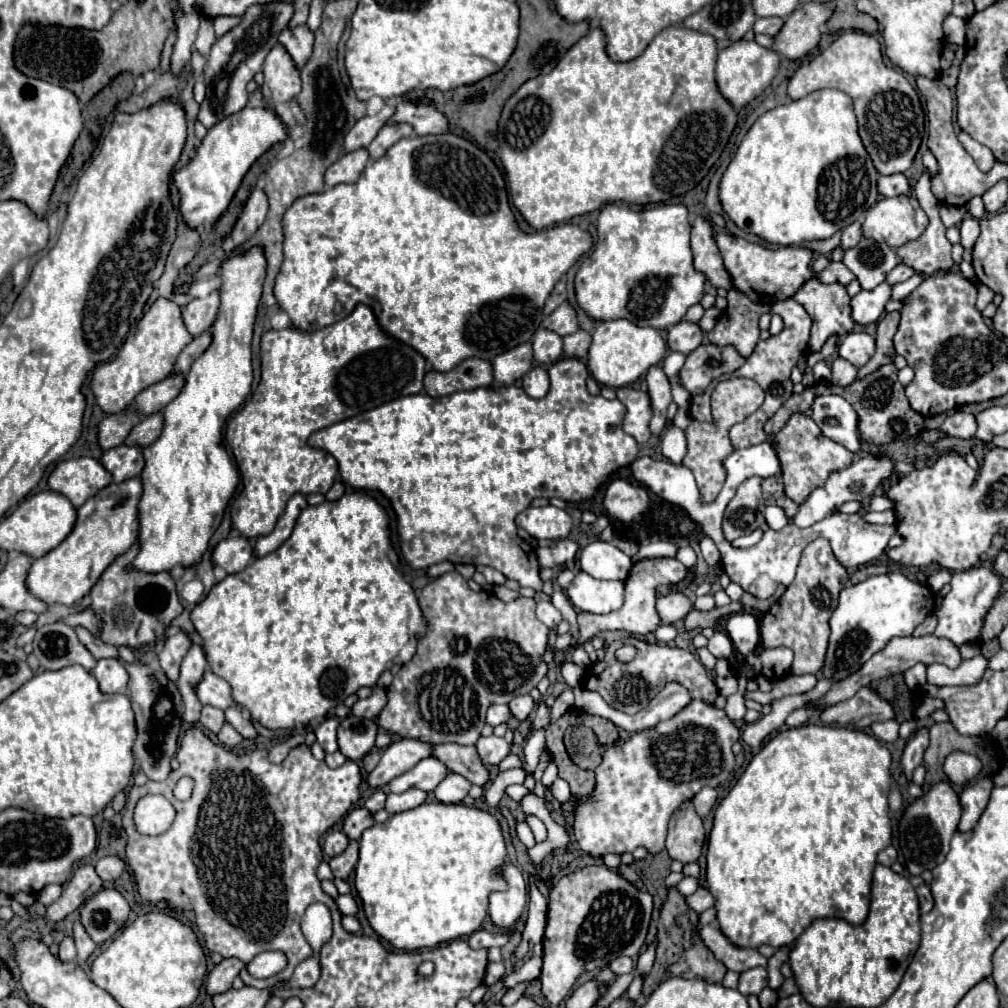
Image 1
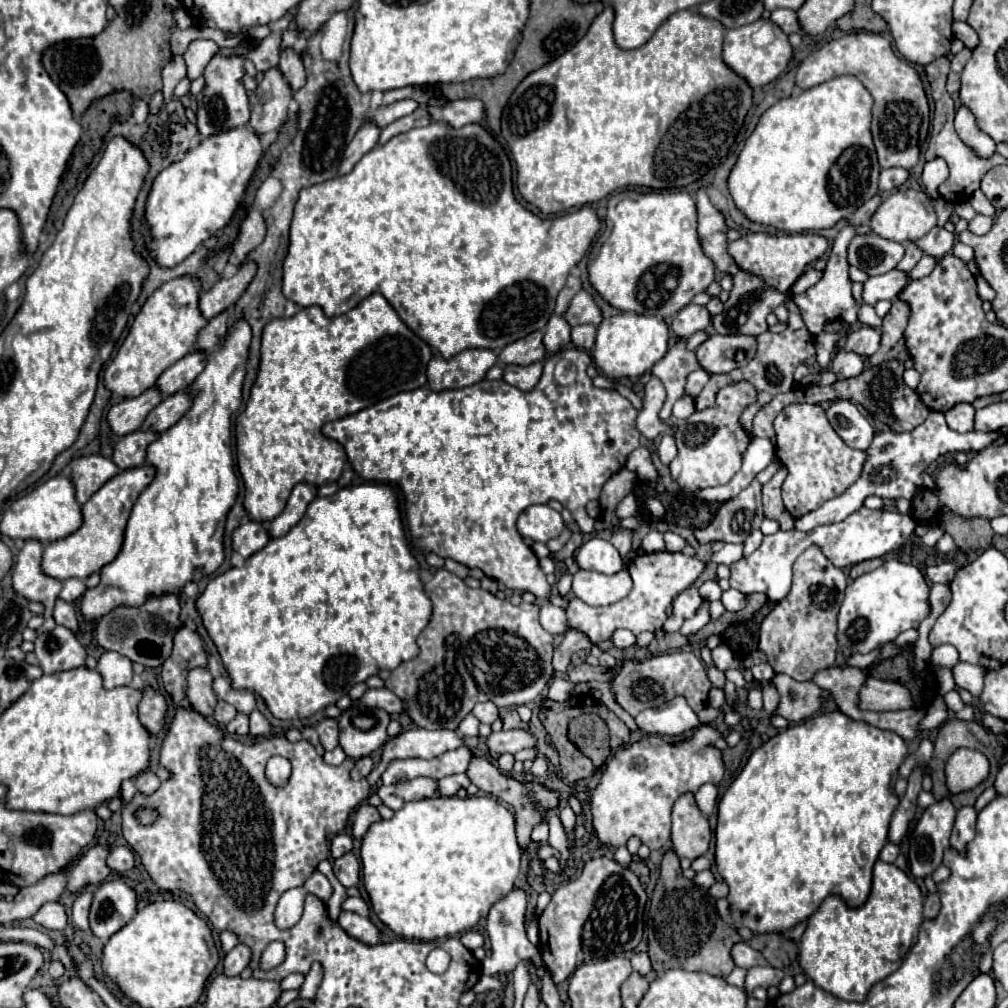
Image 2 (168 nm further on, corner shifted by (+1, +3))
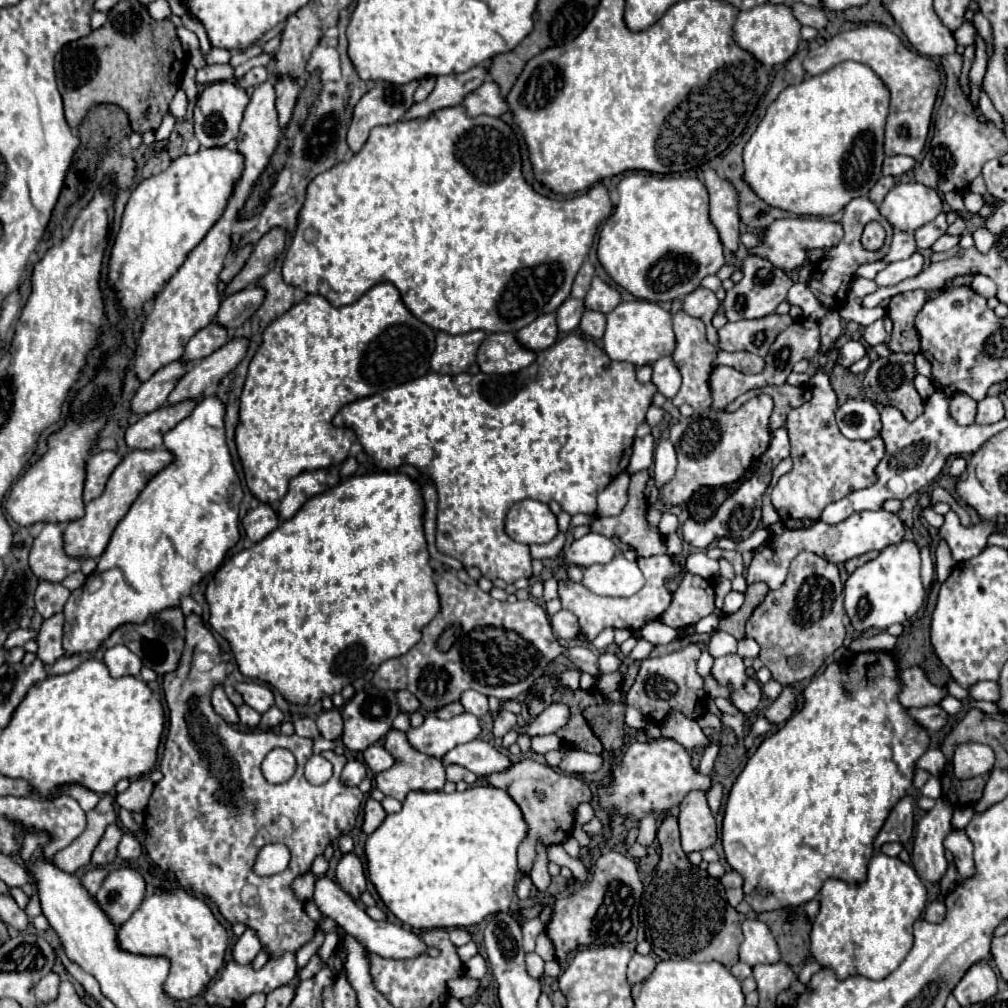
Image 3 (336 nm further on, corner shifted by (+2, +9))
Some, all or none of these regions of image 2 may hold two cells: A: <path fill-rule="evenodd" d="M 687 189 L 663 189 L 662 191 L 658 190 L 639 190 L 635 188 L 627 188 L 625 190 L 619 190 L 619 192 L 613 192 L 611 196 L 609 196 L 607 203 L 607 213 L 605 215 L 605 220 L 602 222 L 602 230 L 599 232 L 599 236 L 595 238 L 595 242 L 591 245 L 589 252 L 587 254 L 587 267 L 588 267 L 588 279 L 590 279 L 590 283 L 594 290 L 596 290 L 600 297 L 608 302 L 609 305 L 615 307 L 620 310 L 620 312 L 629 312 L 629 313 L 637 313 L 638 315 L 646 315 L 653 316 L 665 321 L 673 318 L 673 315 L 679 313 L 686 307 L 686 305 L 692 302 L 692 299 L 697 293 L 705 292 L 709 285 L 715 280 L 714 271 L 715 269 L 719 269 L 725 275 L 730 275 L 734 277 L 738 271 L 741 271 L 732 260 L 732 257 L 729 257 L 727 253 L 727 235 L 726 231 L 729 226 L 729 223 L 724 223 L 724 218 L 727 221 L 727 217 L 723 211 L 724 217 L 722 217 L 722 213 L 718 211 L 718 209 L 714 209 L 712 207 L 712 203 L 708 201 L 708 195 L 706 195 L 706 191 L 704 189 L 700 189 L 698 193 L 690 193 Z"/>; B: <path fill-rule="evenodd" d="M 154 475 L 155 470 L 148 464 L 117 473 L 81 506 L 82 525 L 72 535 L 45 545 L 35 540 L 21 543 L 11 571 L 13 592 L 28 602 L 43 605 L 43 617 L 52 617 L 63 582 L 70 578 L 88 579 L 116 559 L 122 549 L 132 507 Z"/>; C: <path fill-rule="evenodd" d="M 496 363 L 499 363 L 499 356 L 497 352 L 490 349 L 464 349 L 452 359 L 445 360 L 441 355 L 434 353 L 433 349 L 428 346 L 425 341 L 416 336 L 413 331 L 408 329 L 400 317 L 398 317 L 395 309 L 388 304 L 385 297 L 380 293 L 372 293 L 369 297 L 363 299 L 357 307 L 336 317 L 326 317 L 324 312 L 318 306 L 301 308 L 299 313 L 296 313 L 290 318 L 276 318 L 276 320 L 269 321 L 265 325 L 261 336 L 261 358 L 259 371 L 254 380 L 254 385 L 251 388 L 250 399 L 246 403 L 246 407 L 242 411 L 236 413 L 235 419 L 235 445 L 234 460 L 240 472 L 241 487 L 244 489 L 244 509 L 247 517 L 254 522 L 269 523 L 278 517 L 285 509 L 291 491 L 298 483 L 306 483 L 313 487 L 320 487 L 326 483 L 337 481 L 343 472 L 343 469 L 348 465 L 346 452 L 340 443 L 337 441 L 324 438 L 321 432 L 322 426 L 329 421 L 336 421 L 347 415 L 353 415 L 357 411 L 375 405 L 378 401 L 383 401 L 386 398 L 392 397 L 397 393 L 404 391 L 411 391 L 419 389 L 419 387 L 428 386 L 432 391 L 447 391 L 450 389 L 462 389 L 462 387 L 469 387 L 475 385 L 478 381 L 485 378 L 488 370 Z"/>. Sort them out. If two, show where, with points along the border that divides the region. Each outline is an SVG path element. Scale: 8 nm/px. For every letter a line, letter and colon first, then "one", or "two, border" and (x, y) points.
A: two, border (693, 194), (697, 239), (701, 246), (701, 251), (715, 268)
B: two, border (44, 545), (41, 552), (40, 567), (46, 574), (62, 582)
C: two, border (434, 353), (427, 363), (425, 370), (427, 385)

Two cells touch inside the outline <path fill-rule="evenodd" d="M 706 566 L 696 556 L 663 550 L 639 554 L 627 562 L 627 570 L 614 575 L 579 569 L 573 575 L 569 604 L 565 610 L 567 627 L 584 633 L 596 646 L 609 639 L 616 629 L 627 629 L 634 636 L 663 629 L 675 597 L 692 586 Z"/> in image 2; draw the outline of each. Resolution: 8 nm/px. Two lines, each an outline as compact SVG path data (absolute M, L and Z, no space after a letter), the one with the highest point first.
M668 550L639 554L627 562L627 571L633 581L632 590L627 597L612 605L593 607L581 599L569 597L566 608L567 627L576 629L586 635L593 645L606 641L616 629L627 629L640 635L645 631L656 632L663 629L664 621L669 617L668 611L682 591L692 586L705 571L707 564L696 556L684 553L669 553Z
M579 569L573 575L570 597L581 599L593 607L608 606L627 597L632 587L633 581L627 570L605 575Z

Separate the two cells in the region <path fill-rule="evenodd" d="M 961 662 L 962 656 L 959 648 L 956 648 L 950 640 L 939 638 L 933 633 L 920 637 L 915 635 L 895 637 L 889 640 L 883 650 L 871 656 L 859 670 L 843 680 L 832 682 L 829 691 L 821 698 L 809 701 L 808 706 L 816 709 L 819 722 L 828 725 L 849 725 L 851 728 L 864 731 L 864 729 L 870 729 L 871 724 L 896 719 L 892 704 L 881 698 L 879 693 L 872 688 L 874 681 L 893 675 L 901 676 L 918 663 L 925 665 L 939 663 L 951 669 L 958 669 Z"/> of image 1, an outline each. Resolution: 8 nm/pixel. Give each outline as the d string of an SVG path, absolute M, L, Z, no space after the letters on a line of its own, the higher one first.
M933 633L920 637L916 637L915 635L895 637L889 640L883 650L880 650L876 655L871 656L859 670L856 670L856 672L853 672L852 675L847 676L847 678L843 680L832 682L829 691L821 696L821 698L809 701L808 706L816 709L817 714L819 714L822 710L825 710L825 708L829 708L829 706L844 702L844 700L849 700L849 698L857 694L857 691L864 688L864 686L870 686L874 681L888 678L888 676L901 676L906 670L909 670L909 668L918 663L925 665L939 663L944 664L951 669L958 669L961 662L962 656L961 653L959 653L959 648L956 648L950 640L939 638L933 635Z
M872 685L864 686L849 700L829 706L818 714L819 722L849 725L862 731L870 729L871 724L892 719L896 719L894 707L888 700L881 698Z

